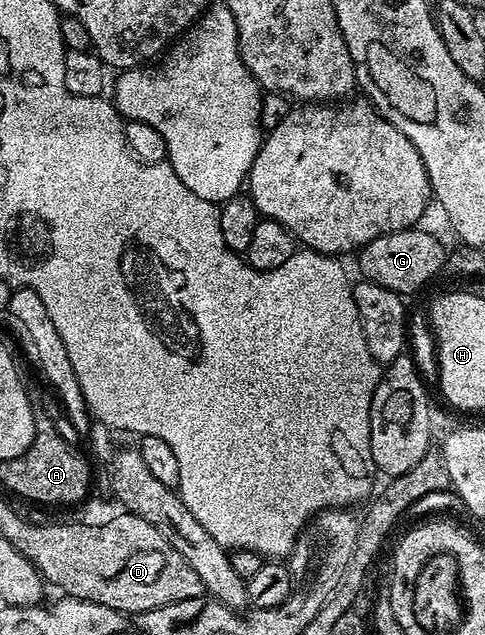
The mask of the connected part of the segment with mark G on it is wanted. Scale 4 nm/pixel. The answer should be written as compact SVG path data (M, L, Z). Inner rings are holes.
M421 227L405 228L399 232L383 232L357 253L358 268L367 280L376 282L399 294L422 288L438 271L443 271L447 253L442 244L430 232L421 232Z

